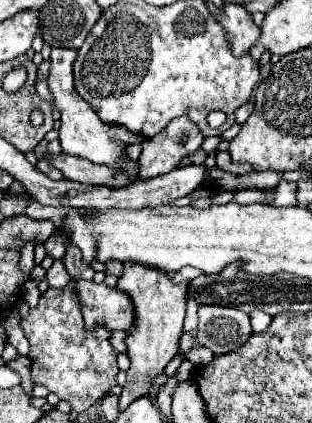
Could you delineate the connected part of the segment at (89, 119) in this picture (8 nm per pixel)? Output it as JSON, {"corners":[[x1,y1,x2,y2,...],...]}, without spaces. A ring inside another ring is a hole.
{"corners":[[53,49,51,51,51,73,49,73,49,89,55,97,55,105,61,111,61,129,59,129,59,141,65,153,71,155,81,155,89,159,95,165,105,165,111,171,121,171,125,169,129,181,137,181,139,173,139,163,129,159,125,147,133,143,141,143,144,138,141,135,123,129,121,125,107,125,103,123,97,113,89,107,87,101,81,101,79,93,75,91,73,85,73,61,77,57,75,49],[111,127,113,127,113,137,111,137]]}

